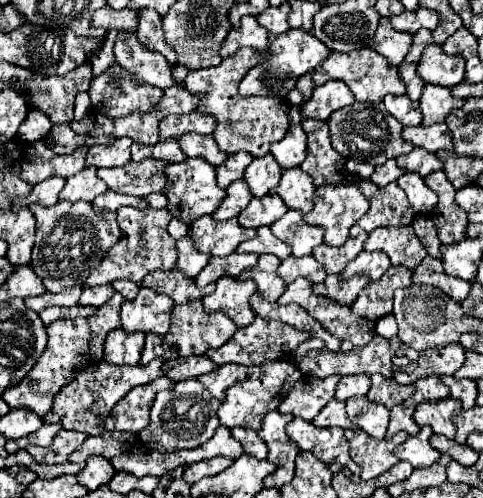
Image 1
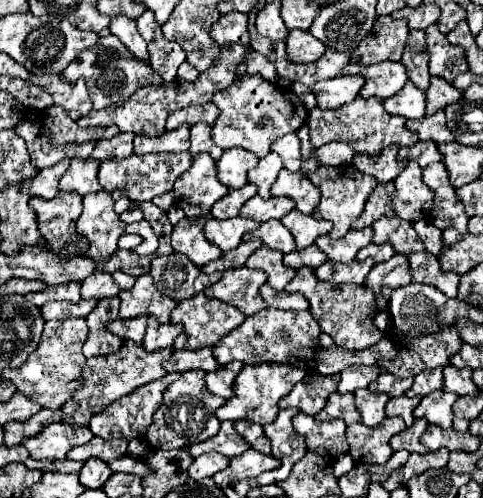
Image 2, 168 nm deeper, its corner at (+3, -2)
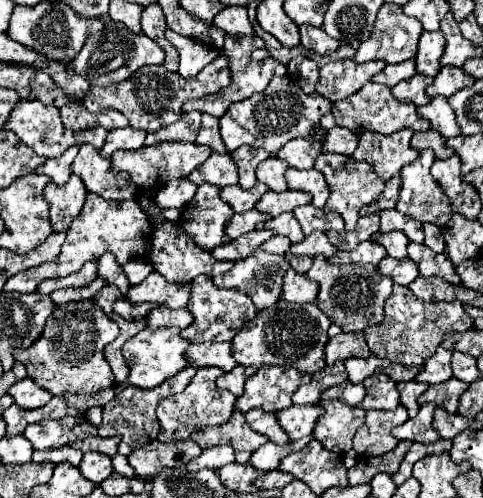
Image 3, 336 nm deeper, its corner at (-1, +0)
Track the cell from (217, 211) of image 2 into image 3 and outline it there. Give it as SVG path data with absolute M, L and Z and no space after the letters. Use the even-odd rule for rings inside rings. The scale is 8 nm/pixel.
M255 184L251 190L245 190L241 186L229 186L229 188L221 190L221 196L223 196L223 200L227 200L227 204L231 204L231 208L235 212L247 212L261 200L261 196L267 190L269 188L265 184Z

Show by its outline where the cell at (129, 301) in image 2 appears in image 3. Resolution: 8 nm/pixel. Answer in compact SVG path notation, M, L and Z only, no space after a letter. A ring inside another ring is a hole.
M151 272L141 284L131 286L127 298L135 304L139 302L153 302L153 304L163 304L167 308L183 308L187 306L191 292L191 284L175 284L167 282L159 272Z

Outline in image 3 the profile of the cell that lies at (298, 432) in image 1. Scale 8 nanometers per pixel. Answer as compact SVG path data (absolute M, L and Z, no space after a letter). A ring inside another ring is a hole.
M329 400L323 402L325 412L317 418L313 436L319 438L319 442L335 452L345 454L351 450L353 434L365 420L365 410L359 406L349 406L343 400Z

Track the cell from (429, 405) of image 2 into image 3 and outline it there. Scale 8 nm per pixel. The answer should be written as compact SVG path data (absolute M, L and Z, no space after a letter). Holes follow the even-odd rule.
M451 378L443 384L435 384L429 386L421 396L419 396L419 404L425 402L435 402L437 406L445 408L447 412L457 412L457 404L459 404L459 396L467 390L467 382Z

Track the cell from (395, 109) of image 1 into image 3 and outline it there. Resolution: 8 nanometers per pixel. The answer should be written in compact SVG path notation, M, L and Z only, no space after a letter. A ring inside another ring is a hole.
M415 74L411 80L403 80L401 84L393 86L391 92L395 94L397 100L403 102L413 102L417 106L425 106L431 98L427 96L425 88L431 84L431 76L423 76L423 74Z

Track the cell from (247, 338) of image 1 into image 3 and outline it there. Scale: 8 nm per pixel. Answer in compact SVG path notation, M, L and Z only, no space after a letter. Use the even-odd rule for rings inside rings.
M279 300L275 306L259 310L251 324L245 324L233 340L233 356L241 366L293 366L301 372L315 374L325 368L325 344L331 320L317 308L315 302L291 304Z

